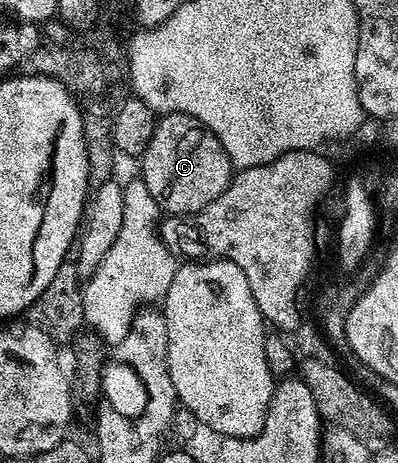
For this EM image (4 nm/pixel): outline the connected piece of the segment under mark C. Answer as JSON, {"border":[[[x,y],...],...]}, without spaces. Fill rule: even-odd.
{"border":[[[165,114],[155,123],[153,135],[150,136],[144,153],[139,155],[138,162],[140,162],[139,181],[146,184],[146,192],[154,196],[161,211],[168,216],[196,215],[202,208],[206,208],[206,204],[210,204],[210,200],[218,200],[218,196],[226,192],[234,173],[230,156],[226,156],[216,134],[207,130],[198,120],[194,120],[194,116],[185,114]]]}

